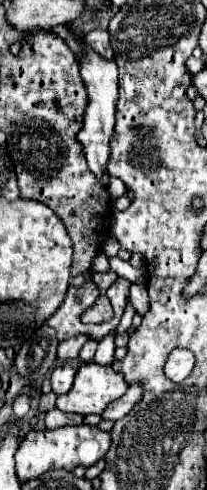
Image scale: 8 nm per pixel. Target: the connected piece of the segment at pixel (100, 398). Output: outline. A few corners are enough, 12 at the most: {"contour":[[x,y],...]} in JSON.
{"contour":[[81,363],[57,409],[101,415],[127,391],[111,367]]}

